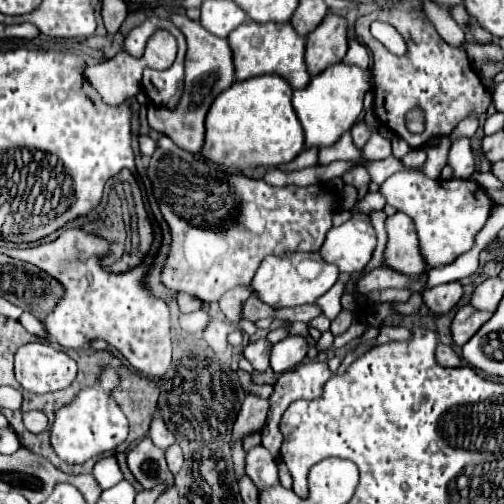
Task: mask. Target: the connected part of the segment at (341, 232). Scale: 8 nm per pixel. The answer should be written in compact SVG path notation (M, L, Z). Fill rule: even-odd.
M354 214L342 226L328 232L320 256L336 264L342 274L352 274L364 270L376 248L376 234L368 216Z

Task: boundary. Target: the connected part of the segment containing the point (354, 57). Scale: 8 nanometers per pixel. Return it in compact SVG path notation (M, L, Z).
M352 38L350 44L348 44L348 54L344 56L344 62L346 64L358 64L358 66L368 66L370 62L370 56L368 56L368 50L356 40Z

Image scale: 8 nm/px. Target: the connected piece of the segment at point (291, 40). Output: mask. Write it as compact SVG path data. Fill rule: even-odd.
M248 20L246 24L238 26L228 36L234 66L236 66L236 80L246 80L258 74L278 74L290 82L292 88L306 88L310 82L310 72L306 68L304 60L304 48L306 40L294 30L290 22L278 24L278 22L266 22L258 24L254 20Z

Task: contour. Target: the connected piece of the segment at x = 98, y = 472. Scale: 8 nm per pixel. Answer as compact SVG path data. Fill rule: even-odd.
M114 456L96 462L96 466L92 470L92 476L96 478L96 482L102 490L108 490L108 488L112 488L114 484L118 484L122 480L122 472L120 472Z

